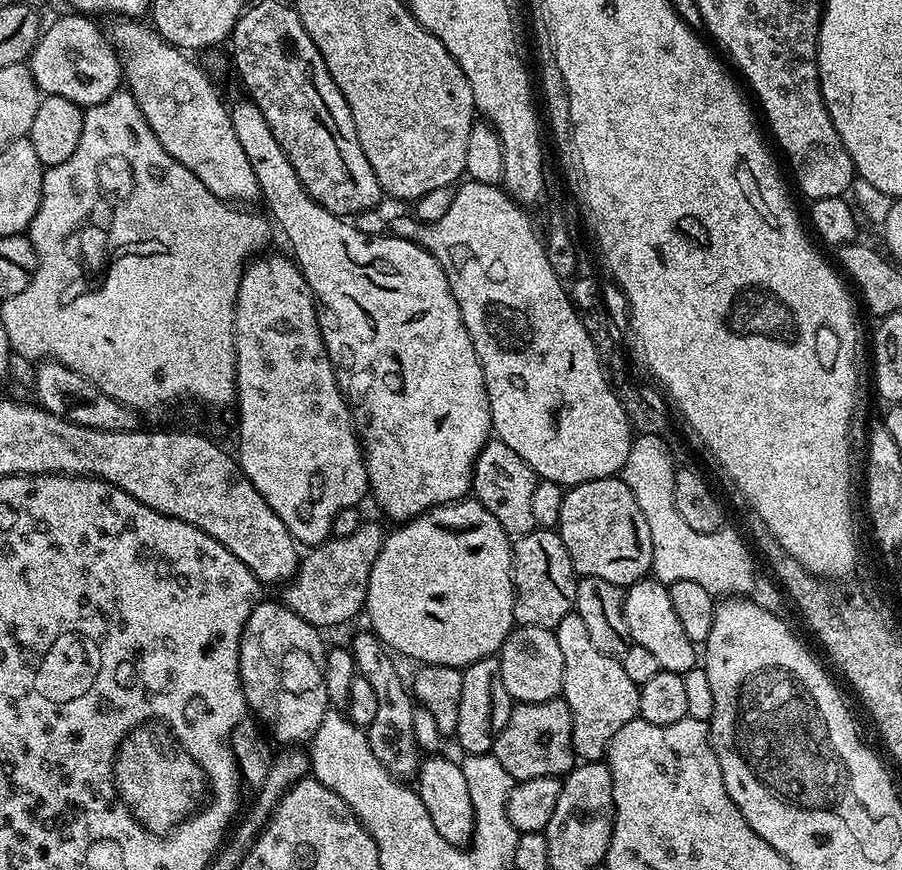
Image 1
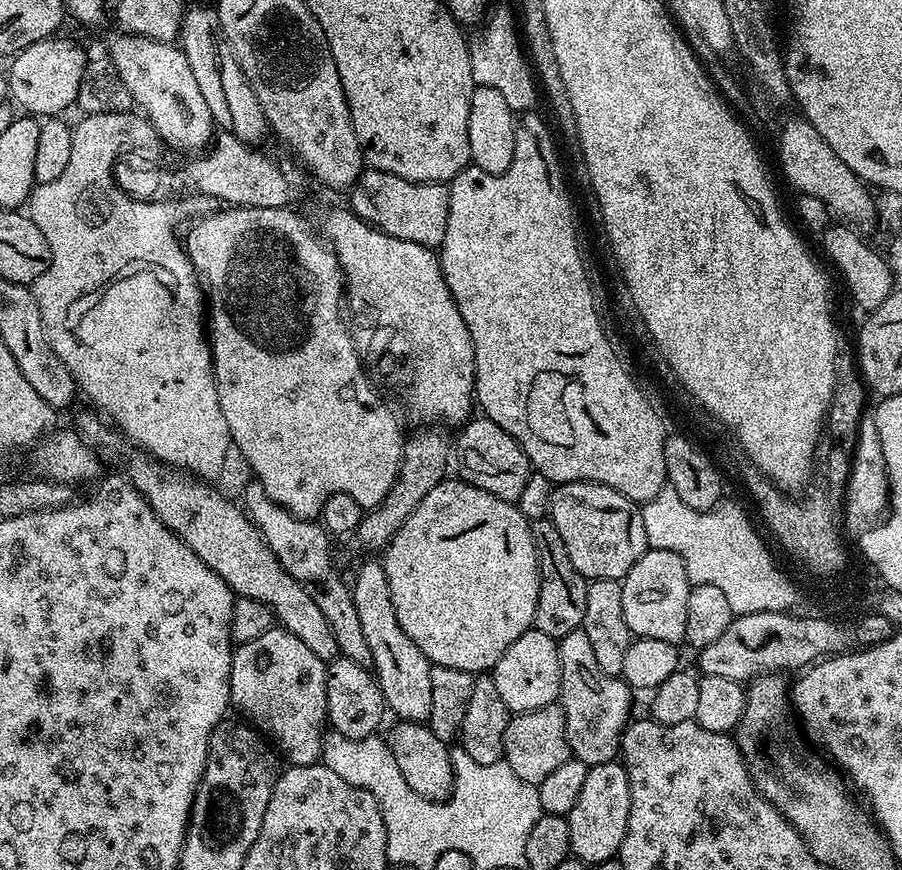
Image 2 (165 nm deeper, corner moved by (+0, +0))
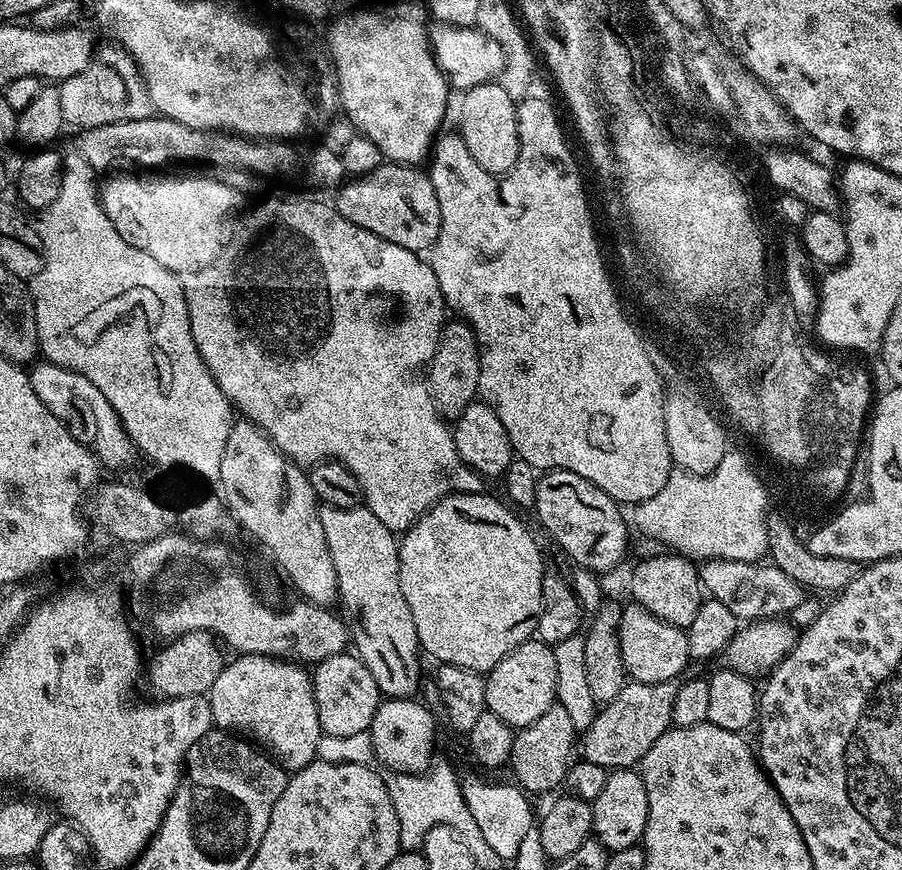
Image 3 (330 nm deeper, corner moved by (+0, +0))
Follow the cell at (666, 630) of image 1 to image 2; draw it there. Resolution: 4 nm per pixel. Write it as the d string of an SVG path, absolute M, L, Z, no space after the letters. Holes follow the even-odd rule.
M649 548L624 575L622 618L626 618L626 626L633 637L658 638L658 642L680 646L685 643L686 602L689 598L690 585L682 558L670 550Z

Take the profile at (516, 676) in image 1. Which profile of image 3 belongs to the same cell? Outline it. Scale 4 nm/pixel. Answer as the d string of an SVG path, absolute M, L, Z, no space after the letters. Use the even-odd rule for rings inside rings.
M533 638L522 642L502 662L498 662L487 672L484 685L486 686L486 709L492 712L502 722L506 722L514 730L519 730L530 726L530 722L535 722L550 710L550 706L556 703L556 679L558 673L554 671L553 645L544 643L539 638Z

